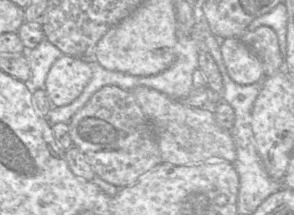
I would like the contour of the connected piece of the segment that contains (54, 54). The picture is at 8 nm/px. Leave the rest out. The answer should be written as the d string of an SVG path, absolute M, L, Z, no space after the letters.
M46 38L34 49L25 49L22 53L26 56L30 66L29 85L33 90L44 89L47 74L53 63L63 53Z

